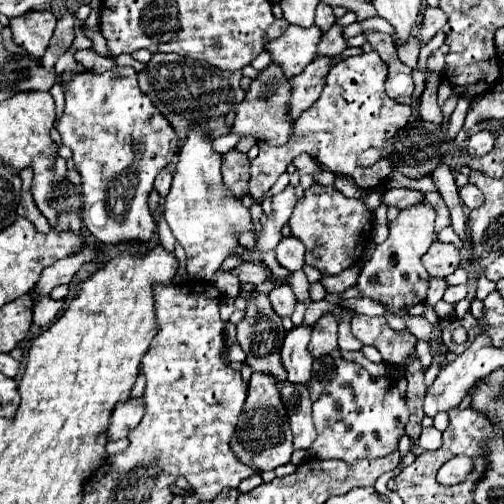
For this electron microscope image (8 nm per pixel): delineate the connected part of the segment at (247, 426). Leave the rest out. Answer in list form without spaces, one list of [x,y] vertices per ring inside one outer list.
[[[255,373],[249,381],[247,401],[237,421],[237,433],[231,439],[231,447],[245,465],[251,465],[259,471],[277,469],[279,465],[291,461],[293,433],[289,429],[287,411],[279,399],[279,387],[275,385],[275,379],[271,379],[265,373]]]

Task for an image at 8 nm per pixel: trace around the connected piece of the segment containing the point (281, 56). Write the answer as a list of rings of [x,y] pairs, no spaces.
[[[289,25],[285,33],[267,43],[267,51],[273,57],[273,63],[281,65],[283,71],[291,77],[299,75],[307,63],[311,63],[317,57],[317,47],[321,43],[321,31],[319,27],[297,27]]]

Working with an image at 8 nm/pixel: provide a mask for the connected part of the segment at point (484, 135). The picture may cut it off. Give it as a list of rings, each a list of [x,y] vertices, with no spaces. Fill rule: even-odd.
[[[481,129],[477,133],[469,133],[467,151],[469,151],[471,157],[481,157],[487,151],[491,151],[493,143],[495,143],[495,135],[491,131],[487,131],[487,129]]]

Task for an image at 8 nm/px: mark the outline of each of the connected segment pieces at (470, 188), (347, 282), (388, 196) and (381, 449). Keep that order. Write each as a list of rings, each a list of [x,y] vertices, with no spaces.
[[[467,183],[465,187],[459,187],[459,197],[461,197],[463,205],[467,205],[469,209],[475,209],[483,203],[483,193],[471,183]]]
[[[353,265],[347,271],[339,273],[339,275],[327,275],[321,279],[321,285],[327,289],[327,293],[343,293],[347,291],[351,285],[357,283],[359,277],[359,267]]]
[[[389,189],[383,195],[383,203],[387,207],[397,207],[397,209],[405,209],[411,207],[413,203],[417,203],[419,199],[423,199],[425,195],[419,191],[409,191],[409,189]]]
[[[337,359],[337,377],[323,389],[321,397],[313,403],[313,423],[317,429],[317,439],[311,445],[309,455],[319,459],[341,459],[347,463],[355,463],[363,457],[375,459],[385,457],[397,449],[399,437],[405,431],[405,423],[409,419],[409,409],[401,399],[399,389],[391,379],[373,379],[361,365]]]

